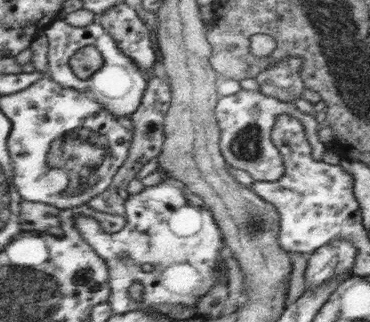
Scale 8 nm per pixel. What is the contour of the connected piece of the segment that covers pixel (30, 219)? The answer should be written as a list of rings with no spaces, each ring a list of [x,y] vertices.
[[[24,200],[21,221],[25,231],[47,231],[62,237],[64,235],[61,211],[58,207]]]

